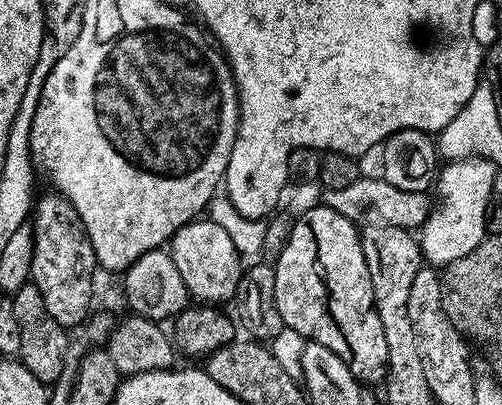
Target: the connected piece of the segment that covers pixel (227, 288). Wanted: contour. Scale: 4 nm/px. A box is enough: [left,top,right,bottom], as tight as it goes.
[168,217,243,305]

